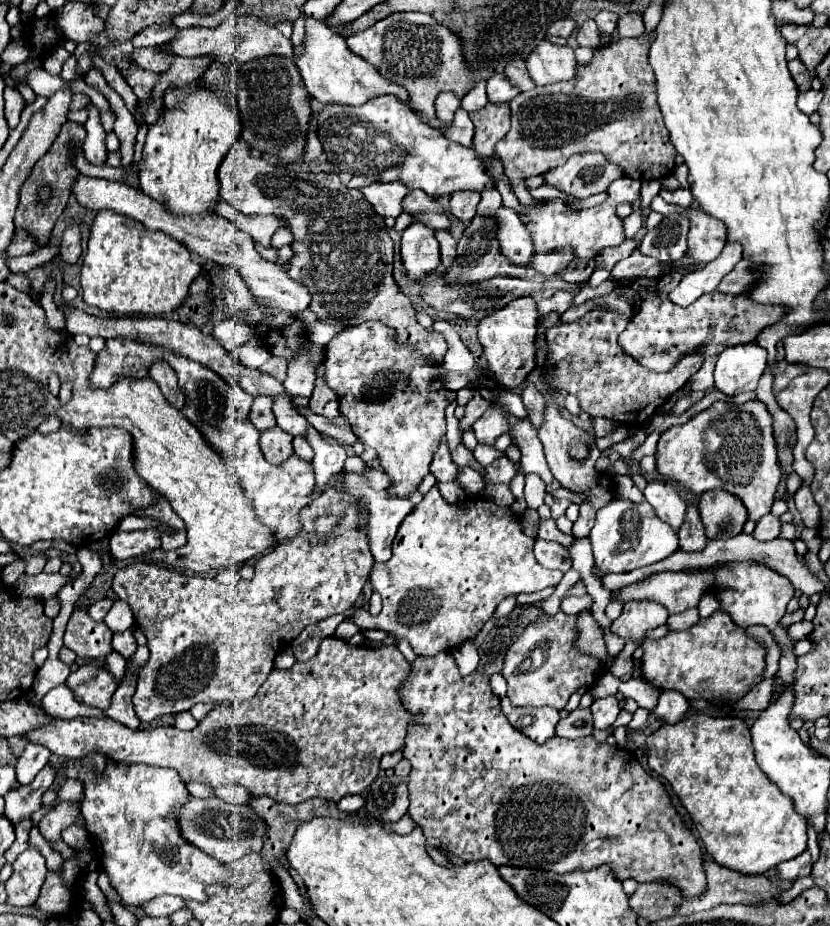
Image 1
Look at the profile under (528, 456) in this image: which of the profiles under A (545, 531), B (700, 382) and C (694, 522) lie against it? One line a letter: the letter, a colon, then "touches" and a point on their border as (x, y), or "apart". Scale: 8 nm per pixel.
A: apart
B: apart
C: apart

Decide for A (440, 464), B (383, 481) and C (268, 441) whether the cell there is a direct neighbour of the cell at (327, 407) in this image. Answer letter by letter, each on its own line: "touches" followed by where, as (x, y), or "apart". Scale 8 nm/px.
A: apart
B: apart
C: apart

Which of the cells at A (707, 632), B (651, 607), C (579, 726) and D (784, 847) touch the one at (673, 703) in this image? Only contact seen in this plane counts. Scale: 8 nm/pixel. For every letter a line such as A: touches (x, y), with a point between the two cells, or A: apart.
A: touches (676, 691)
B: apart
C: apart
D: touches (674, 723)

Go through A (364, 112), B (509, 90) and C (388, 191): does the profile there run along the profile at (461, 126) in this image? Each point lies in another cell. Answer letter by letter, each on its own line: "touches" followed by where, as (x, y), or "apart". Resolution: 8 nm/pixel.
A: touches (444, 135)
B: apart
C: apart

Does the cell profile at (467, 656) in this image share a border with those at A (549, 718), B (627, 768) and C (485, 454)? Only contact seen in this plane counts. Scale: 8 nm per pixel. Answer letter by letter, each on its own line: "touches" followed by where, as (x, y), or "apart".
A: apart
B: touches (458, 667)
C: apart

